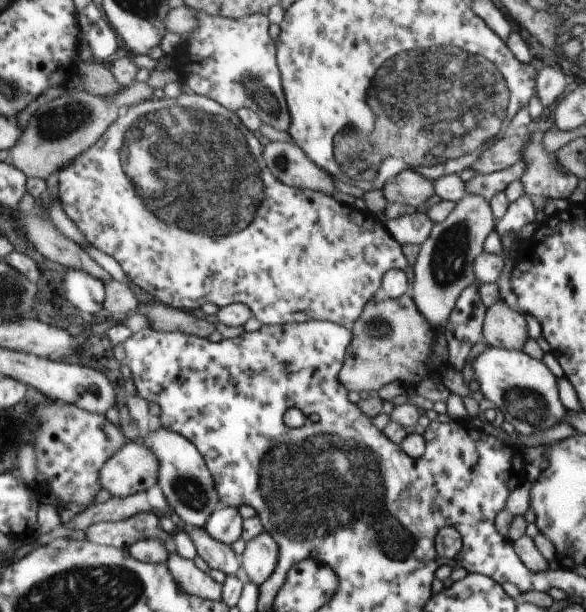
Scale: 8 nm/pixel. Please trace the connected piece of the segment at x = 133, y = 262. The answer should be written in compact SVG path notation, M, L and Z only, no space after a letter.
M122 112L95 145L59 171L59 195L65 213L77 223L87 241L115 257L128 279L157 301L187 311L199 309L203 303L213 303L220 308L241 302L262 325L323 319L350 327L381 287L383 273L393 267L399 271L405 269L399 245L375 217L335 203L330 195L283 185L268 169L263 169L267 201L263 201L259 217L251 221L251 229L231 233L231 237L207 237L203 233L187 233L175 225L165 225L160 217L145 209L143 193L139 193L139 185L131 181L125 149L135 121L123 121L124 115Z

